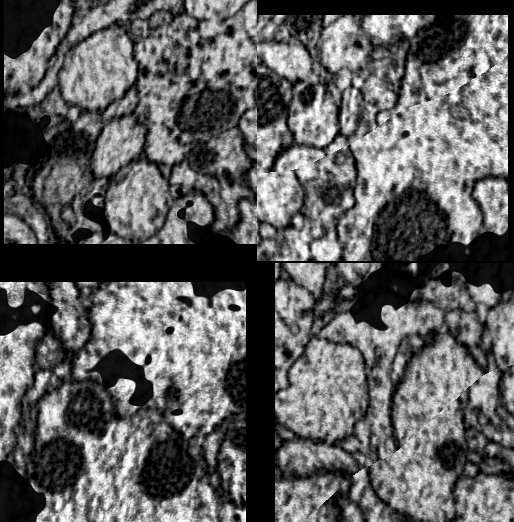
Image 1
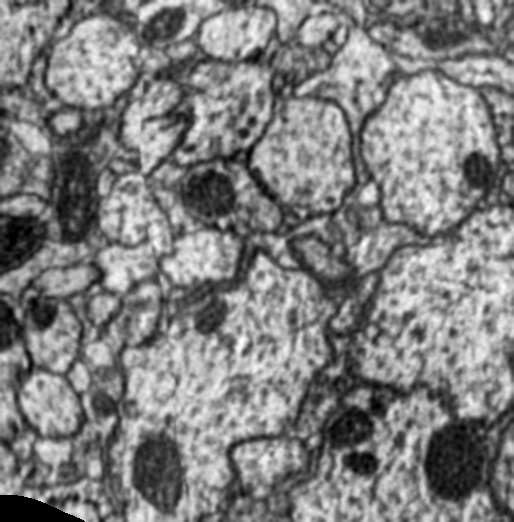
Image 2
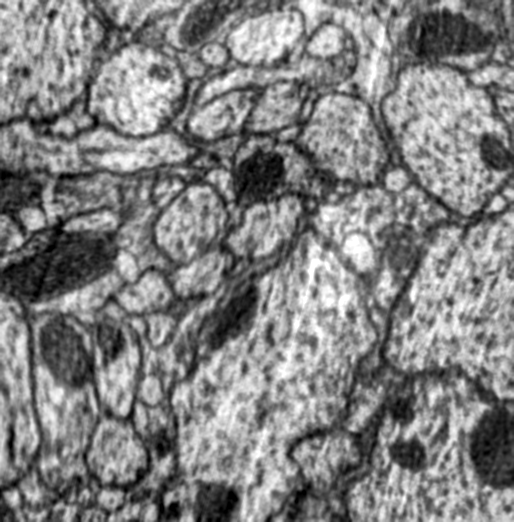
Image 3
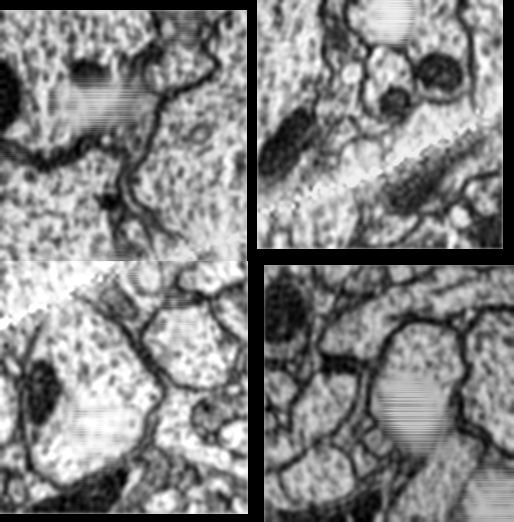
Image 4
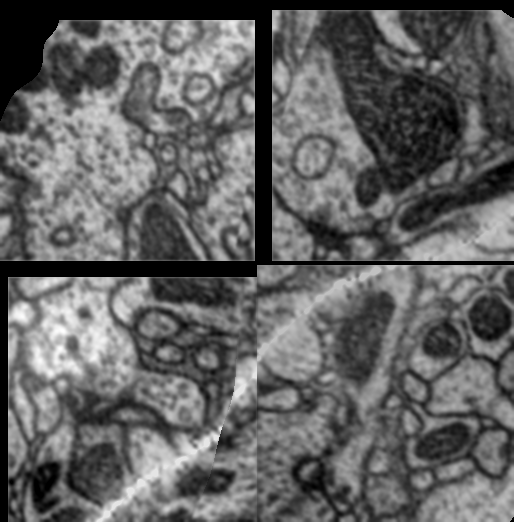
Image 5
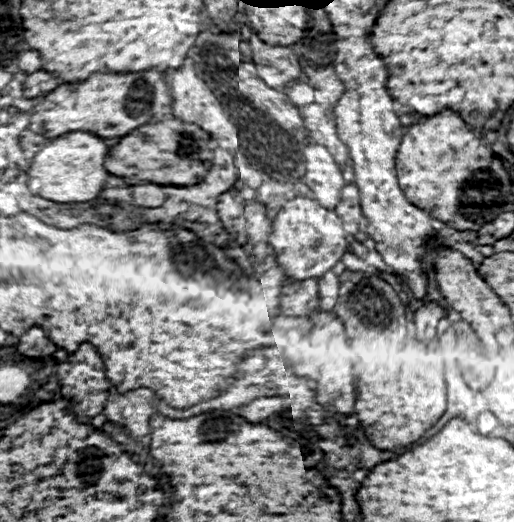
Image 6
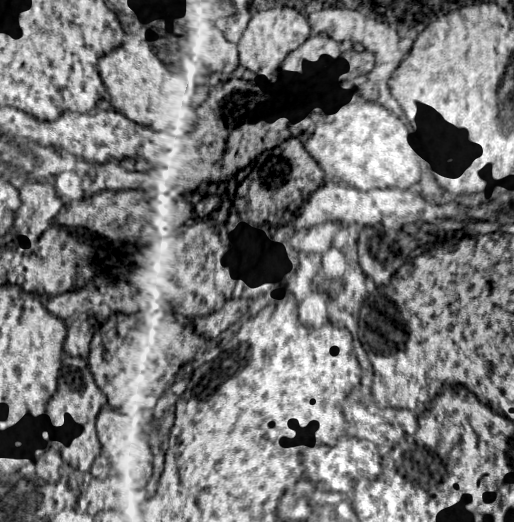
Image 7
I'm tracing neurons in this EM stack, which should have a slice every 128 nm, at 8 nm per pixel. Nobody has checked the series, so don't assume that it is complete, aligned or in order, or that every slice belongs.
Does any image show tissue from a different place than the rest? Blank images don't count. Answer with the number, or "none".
5

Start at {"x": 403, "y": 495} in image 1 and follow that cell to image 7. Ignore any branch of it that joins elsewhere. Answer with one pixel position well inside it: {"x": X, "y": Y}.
{"x": 474, "y": 79}

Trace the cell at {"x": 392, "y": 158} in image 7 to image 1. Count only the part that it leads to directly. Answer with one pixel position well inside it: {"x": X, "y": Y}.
{"x": 326, "y": 392}

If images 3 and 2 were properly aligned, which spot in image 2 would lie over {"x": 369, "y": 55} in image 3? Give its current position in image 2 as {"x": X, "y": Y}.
{"x": 354, "y": 49}

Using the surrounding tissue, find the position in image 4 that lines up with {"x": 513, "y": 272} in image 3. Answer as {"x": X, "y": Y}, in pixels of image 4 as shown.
{"x": 18, "y": 259}

